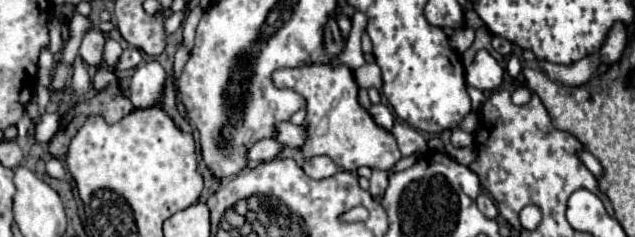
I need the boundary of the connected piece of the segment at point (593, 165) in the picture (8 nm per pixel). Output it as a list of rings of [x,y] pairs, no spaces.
[[[580,152],[578,156],[580,156],[580,160],[588,166],[588,170],[590,170],[594,176],[602,176],[602,166],[600,166],[600,162],[598,162],[590,152]]]

